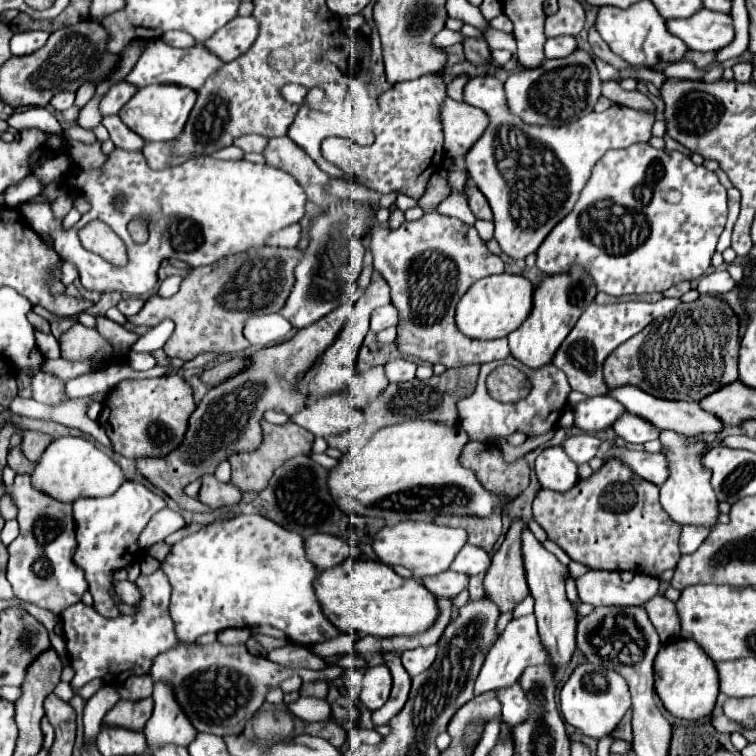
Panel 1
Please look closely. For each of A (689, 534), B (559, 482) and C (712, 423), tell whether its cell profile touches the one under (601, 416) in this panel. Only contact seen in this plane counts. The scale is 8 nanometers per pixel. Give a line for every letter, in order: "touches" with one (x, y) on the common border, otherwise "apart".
A: apart
B: apart
C: touches (617, 400)

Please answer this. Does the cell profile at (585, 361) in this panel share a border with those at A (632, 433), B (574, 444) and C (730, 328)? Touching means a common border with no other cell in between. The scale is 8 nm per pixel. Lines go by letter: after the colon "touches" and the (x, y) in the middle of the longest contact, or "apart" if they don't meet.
A: apart
B: apart
C: touches (630, 338)

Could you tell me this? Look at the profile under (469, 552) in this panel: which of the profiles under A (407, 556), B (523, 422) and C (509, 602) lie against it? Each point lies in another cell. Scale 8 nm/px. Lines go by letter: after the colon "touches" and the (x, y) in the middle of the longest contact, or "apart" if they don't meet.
A: touches (456, 555)
B: apart
C: touches (490, 563)

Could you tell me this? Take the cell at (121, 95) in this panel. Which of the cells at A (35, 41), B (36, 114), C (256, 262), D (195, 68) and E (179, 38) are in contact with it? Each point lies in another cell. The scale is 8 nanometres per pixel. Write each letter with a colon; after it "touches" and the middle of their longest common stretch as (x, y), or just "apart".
A: apart
B: apart
C: apart
D: touches (131, 83)
E: apart

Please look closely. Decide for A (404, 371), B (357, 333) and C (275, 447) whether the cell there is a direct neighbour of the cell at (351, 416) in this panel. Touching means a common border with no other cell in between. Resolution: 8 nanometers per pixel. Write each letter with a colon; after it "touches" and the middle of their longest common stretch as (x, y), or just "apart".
A: apart
B: touches (328, 395)
C: touches (302, 427)

